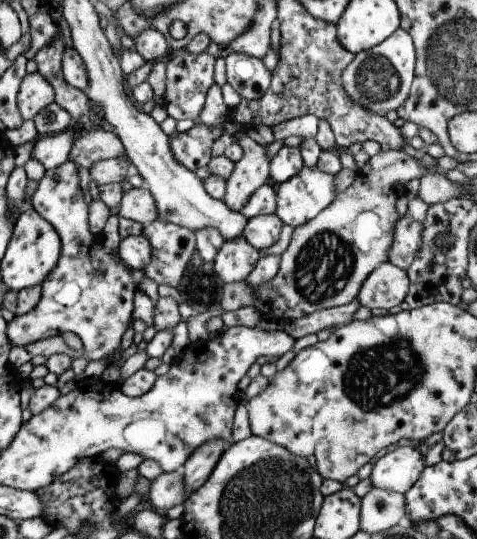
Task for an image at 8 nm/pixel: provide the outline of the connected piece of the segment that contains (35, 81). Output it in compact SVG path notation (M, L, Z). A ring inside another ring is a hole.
M37 72L25 74L16 93L17 109L25 121L53 102L52 87Z

